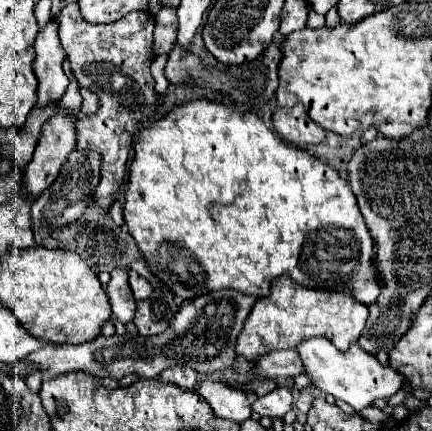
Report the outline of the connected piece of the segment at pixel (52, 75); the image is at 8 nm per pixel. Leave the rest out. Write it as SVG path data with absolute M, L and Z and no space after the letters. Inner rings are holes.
M52 16L50 22L38 32L36 36L36 42L34 42L34 50L36 50L36 58L32 62L34 66L34 74L38 78L38 104L36 106L46 106L50 102L58 102L62 98L62 94L66 92L66 86L68 86L68 76L64 74L64 60L66 60L66 52L60 44L60 38L58 38L58 22L56 18Z

